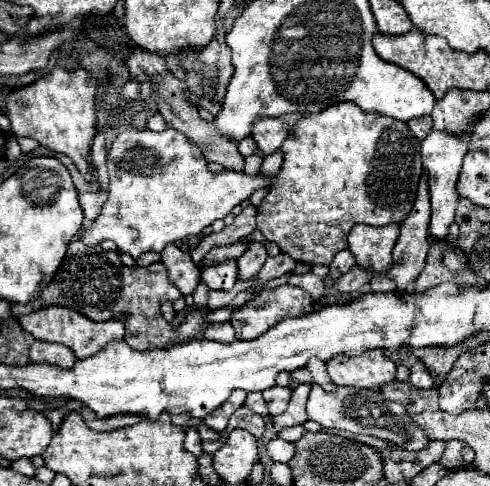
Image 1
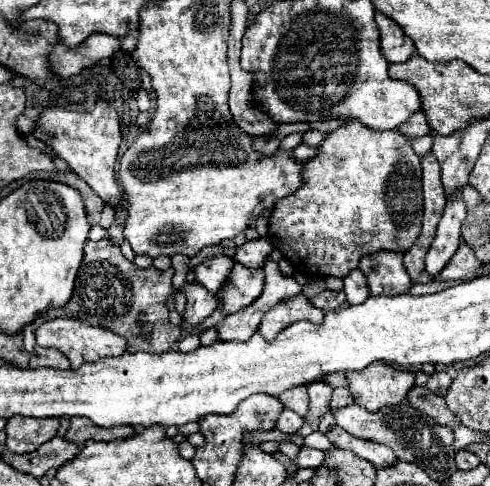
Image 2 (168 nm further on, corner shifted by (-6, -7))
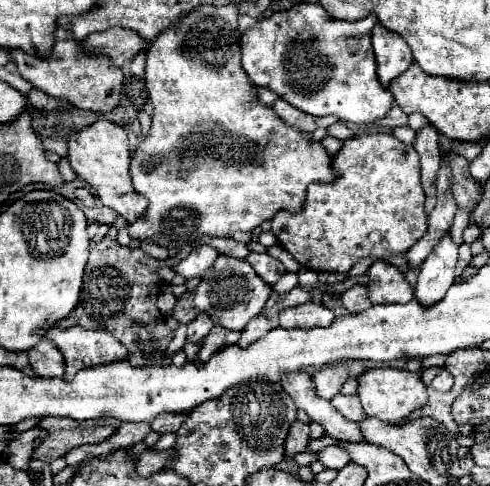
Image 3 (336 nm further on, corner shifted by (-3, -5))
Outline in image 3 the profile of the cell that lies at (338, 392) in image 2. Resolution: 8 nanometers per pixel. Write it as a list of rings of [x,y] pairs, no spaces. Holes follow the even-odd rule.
[[[335,395],[333,399],[331,399],[331,405],[343,415],[343,417],[347,417],[349,421],[363,421],[367,415],[365,415],[365,411],[363,411],[363,407],[361,407],[361,403],[359,403],[359,397],[357,395],[351,395],[351,397],[347,397],[347,395]]]

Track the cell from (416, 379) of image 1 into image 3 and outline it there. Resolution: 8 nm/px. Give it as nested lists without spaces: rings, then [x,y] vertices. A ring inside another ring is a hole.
[[[441,369],[439,375],[433,379],[431,387],[437,391],[449,391],[453,387],[453,375],[447,369]]]

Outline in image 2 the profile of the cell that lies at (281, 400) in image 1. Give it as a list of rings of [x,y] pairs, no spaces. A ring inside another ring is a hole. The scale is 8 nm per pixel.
[[[284,409],[280,413],[278,421],[276,421],[276,429],[280,429],[282,433],[290,433],[292,435],[294,431],[298,431],[298,427],[302,427],[302,423],[304,423],[304,419],[300,415],[296,415],[290,409]]]

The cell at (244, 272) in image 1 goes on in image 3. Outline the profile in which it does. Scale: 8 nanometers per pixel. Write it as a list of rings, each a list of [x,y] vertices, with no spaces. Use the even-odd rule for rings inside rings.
[[[219,255],[213,267],[201,277],[201,283],[195,289],[187,289],[177,299],[173,319],[177,319],[179,323],[191,323],[203,311],[213,319],[215,325],[221,325],[229,331],[243,331],[249,319],[263,311],[271,293],[271,285],[267,285],[245,259]]]

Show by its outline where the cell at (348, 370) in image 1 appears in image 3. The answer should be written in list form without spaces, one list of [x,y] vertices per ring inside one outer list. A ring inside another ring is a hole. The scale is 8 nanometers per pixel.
[[[385,367],[385,369],[365,371],[357,379],[359,379],[357,395],[369,417],[377,417],[387,423],[397,423],[405,419],[409,413],[413,413],[415,409],[421,409],[423,405],[427,405],[427,387],[423,385],[419,373]]]

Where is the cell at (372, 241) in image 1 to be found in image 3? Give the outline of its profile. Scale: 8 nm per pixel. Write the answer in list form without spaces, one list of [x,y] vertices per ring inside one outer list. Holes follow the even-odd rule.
[[[375,261],[369,271],[369,297],[375,305],[383,303],[407,303],[413,299],[413,289],[405,281],[405,275],[383,261]]]

